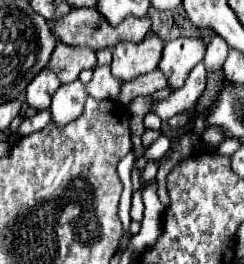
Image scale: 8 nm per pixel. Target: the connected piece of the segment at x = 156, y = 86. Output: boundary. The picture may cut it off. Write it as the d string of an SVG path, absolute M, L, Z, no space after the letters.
M157 68L151 74L139 76L131 82L123 82L121 84L121 102L129 104L135 96L151 96L157 90L163 90L163 88L169 88L167 78L163 78L163 72Z

